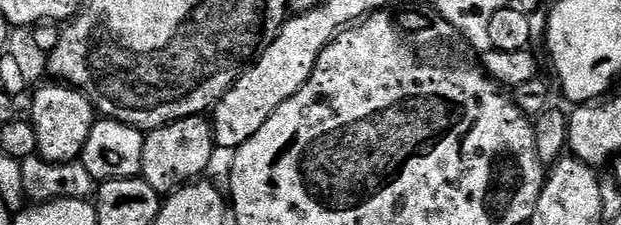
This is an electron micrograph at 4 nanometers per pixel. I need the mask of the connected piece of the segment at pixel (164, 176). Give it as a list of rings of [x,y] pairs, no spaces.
[[[205,114],[175,120],[145,134],[143,164],[139,176],[151,184],[157,194],[168,196],[204,175],[201,173],[213,162],[213,150],[215,151],[213,131],[210,119]]]

